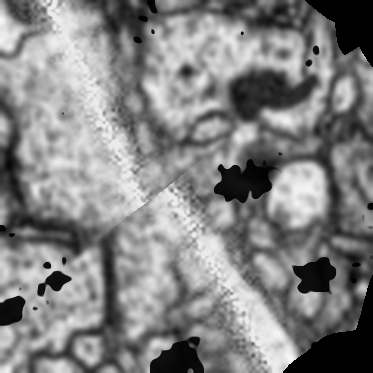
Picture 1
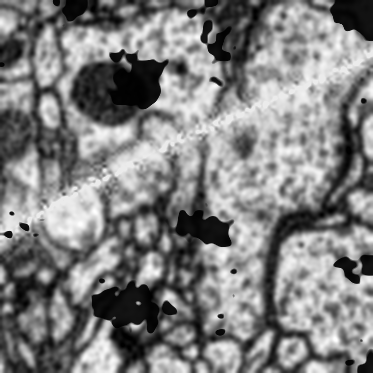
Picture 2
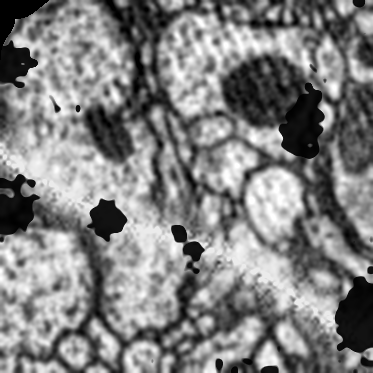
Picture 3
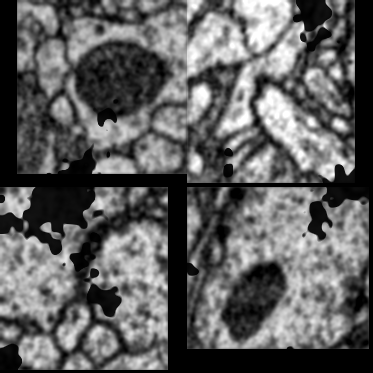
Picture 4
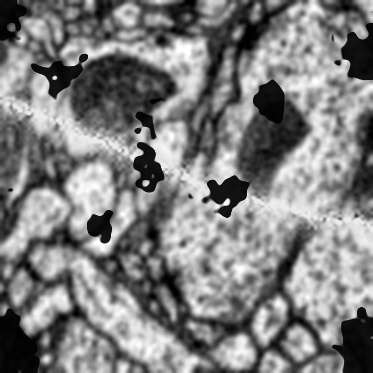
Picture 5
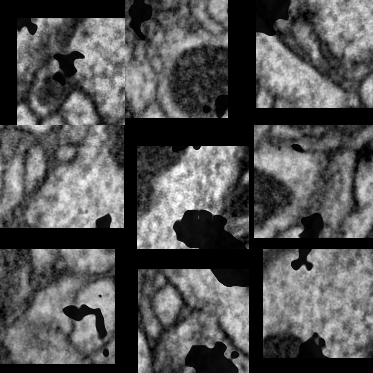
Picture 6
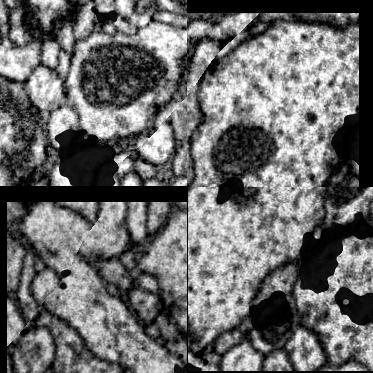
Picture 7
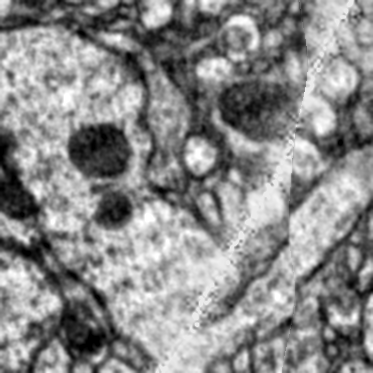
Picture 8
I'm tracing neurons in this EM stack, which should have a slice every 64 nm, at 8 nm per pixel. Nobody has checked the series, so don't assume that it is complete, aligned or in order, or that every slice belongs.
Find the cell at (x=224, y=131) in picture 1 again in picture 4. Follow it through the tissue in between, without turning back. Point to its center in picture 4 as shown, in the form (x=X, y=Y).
(x=176, y=123)

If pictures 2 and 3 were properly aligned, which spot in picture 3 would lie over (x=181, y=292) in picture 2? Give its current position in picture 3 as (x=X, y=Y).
(x=187, y=291)

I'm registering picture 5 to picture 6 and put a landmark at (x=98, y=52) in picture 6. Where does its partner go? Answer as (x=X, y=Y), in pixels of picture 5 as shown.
(x=319, y=280)

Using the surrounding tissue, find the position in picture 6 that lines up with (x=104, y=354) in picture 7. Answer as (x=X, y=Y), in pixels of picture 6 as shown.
(x=244, y=348)

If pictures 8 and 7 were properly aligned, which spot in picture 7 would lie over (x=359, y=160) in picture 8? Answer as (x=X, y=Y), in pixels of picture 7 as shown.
(x=27, y=171)

